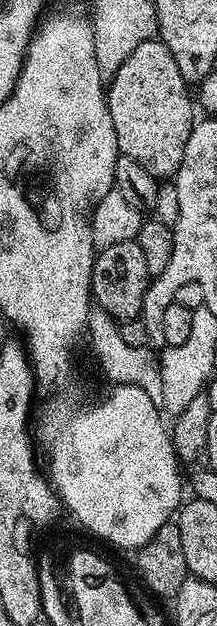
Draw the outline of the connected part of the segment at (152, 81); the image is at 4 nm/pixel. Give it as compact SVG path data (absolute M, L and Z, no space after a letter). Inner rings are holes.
M156 38L141 42L125 62L121 62L121 70L110 77L109 87L106 89L109 118L113 118L113 131L117 133L117 146L120 153L133 162L145 166L149 174L156 178L171 178L181 166L181 157L185 155L185 142L189 142L191 127L197 123L197 115L191 109L193 96L189 93L189 86L185 78L181 78L181 70L177 70L177 62L173 54L169 54L169 46Z

